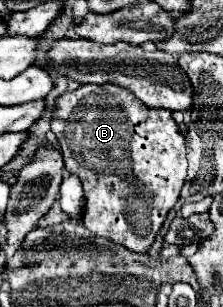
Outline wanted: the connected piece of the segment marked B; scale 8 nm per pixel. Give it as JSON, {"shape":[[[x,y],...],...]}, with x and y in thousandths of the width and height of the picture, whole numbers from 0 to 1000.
{"shape":[[[502,270],[368,277],[251,322],[233,349],[233,427],[269,459],[296,550],[368,590],[386,648],[377,733],[422,765],[556,798],[574,818],[655,824],[834,590],[825,440],[798,427],[771,368],[744,355],[673,355],[574,290]]]}

